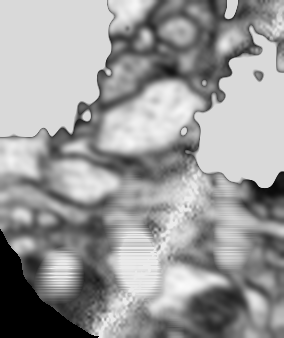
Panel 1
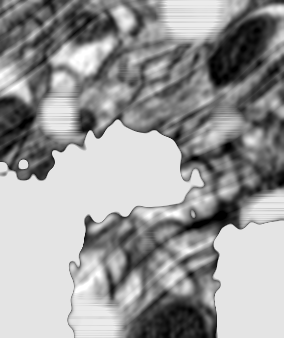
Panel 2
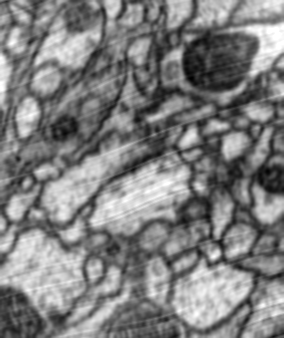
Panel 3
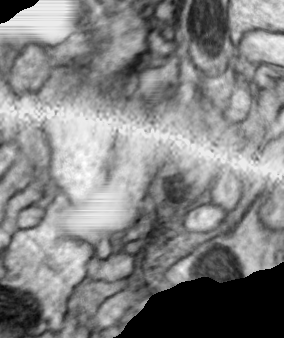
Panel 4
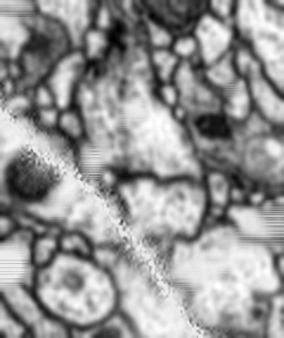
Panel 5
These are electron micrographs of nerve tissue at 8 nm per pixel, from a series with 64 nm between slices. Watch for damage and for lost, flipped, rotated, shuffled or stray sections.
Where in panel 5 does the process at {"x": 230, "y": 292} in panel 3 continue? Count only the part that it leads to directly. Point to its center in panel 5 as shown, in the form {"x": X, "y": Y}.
{"x": 72, "y": 288}

